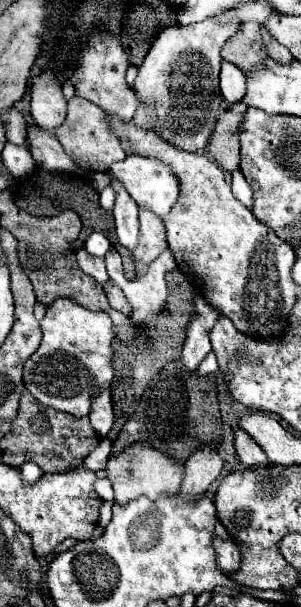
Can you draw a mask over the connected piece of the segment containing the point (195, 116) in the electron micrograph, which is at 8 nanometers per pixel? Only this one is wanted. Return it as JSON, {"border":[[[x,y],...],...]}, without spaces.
{"border":[[[211,16],[191,26],[169,26],[153,42],[135,78],[135,92],[139,98],[155,100],[155,114],[159,118],[159,136],[187,152],[205,150],[219,118],[219,70],[223,64],[221,50],[225,42],[239,30],[239,20],[221,22]]]}

